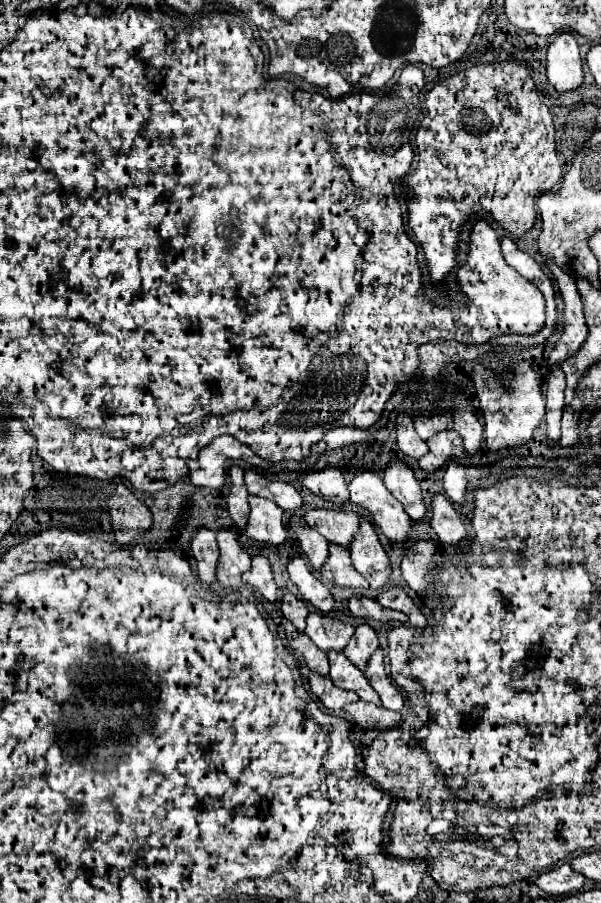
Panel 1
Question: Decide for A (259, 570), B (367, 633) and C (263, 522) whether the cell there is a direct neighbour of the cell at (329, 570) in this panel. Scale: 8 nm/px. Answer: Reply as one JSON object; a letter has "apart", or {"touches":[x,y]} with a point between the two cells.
{"A":"apart","B":"apart","C":"apart"}

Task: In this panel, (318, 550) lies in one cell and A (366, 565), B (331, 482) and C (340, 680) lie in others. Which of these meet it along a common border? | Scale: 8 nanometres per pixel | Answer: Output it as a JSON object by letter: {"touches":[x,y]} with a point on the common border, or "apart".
{"A":"apart","B":"apart","C":"apart"}

